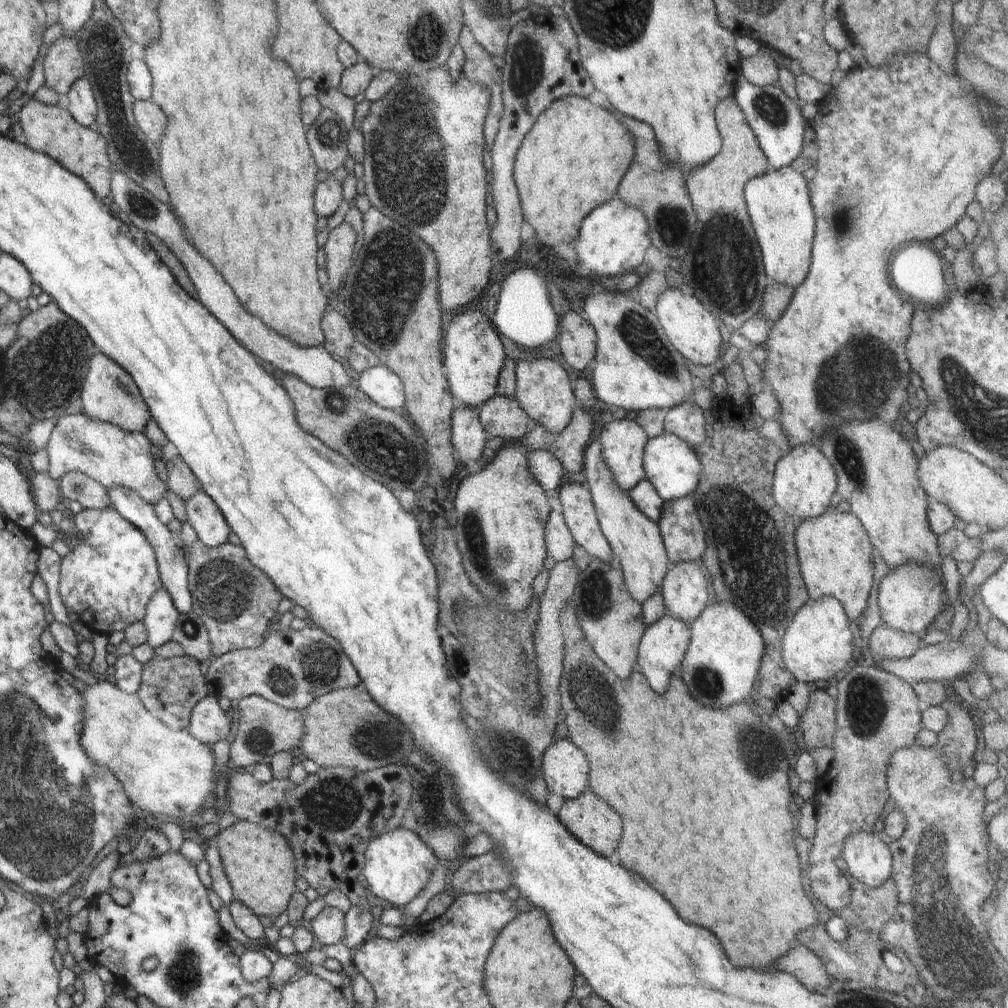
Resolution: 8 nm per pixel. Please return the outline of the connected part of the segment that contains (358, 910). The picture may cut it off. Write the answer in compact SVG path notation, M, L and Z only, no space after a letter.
M351 905L350 910L345 913L344 944L352 950L356 944L365 942L374 932L372 912L369 906Z

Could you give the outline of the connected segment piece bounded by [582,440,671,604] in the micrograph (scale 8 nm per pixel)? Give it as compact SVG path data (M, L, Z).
M592 440L585 448L582 473L590 486L589 491L599 526L623 571L626 588L638 604L643 604L650 596L661 590L664 577L671 568L660 528L656 522L652 522L636 508L629 492L620 488L620 484L616 484L616 478L612 476L612 470L604 460L600 441Z

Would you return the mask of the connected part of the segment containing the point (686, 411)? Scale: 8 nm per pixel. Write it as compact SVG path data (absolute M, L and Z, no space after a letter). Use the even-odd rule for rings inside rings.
M684 401L670 408L664 415L663 424L665 432L682 438L692 448L700 446L708 435L704 412L693 402Z

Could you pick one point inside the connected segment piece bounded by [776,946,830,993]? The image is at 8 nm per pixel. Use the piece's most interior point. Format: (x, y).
(812, 974)

